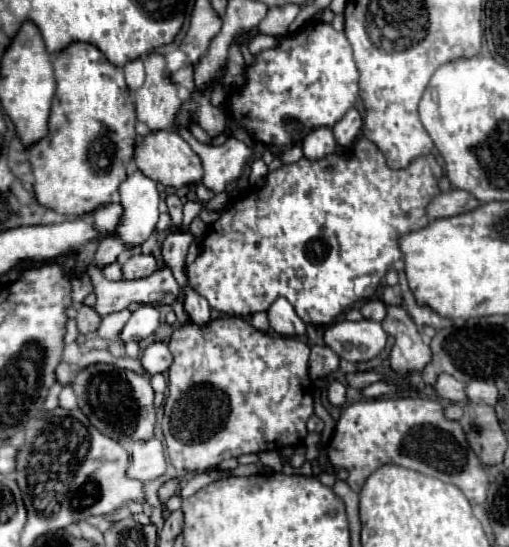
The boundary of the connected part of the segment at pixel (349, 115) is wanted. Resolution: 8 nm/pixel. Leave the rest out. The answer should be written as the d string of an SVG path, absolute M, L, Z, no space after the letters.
M355 107L349 109L345 113L345 117L333 125L333 135L335 135L337 145L339 147L353 145L355 139L357 139L357 135L361 133L361 125L363 125L363 121L361 121L359 111Z

